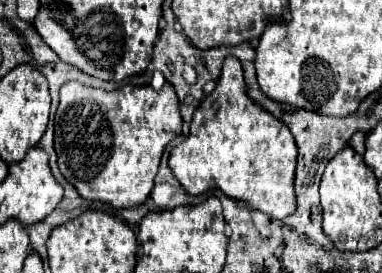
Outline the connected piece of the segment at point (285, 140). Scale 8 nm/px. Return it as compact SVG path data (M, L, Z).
M235 56L225 58L223 72L221 78L217 80L215 90L201 100L201 104L193 114L189 136L169 156L169 168L187 194L197 196L211 188L219 188L225 196L237 202L245 202L251 208L265 212L273 220L283 220L295 214L297 210L297 198L293 186L295 162L297 162L297 146L289 128L247 96L243 82L243 68Z

